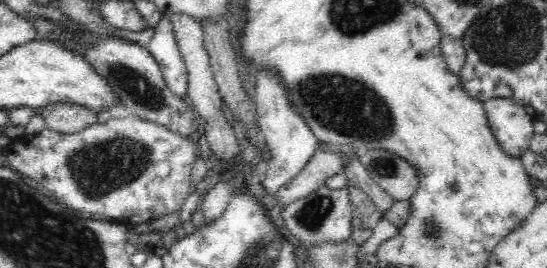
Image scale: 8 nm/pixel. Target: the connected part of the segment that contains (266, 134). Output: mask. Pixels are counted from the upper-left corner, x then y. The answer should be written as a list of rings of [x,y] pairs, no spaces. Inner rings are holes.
[[[258,71],[256,74],[256,86],[254,86],[253,103],[257,108],[257,121],[261,128],[263,138],[270,147],[273,160],[267,166],[266,177],[262,182],[264,196],[274,195],[275,192],[286,184],[292,176],[298,174],[301,168],[314,155],[319,142],[306,121],[289,101],[286,87],[278,73],[270,71]]]

